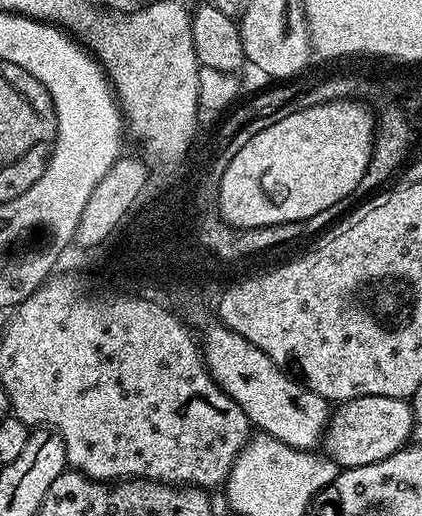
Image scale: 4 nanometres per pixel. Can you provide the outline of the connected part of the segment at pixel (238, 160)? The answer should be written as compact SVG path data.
M336 101L329 103L317 103L314 106L304 106L297 113L292 114L286 122L277 124L273 130L265 132L264 136L253 138L232 157L231 164L227 165L226 171L223 172L221 182L217 186L217 195L215 205L217 204L216 213L219 218L227 225L239 231L251 228L263 228L265 225L287 224L288 222L308 223L308 218L317 218L320 214L328 212L332 206L337 206L344 200L348 194L353 194L364 183L366 174L371 169L375 141L375 117L374 111L369 106L359 101Z

